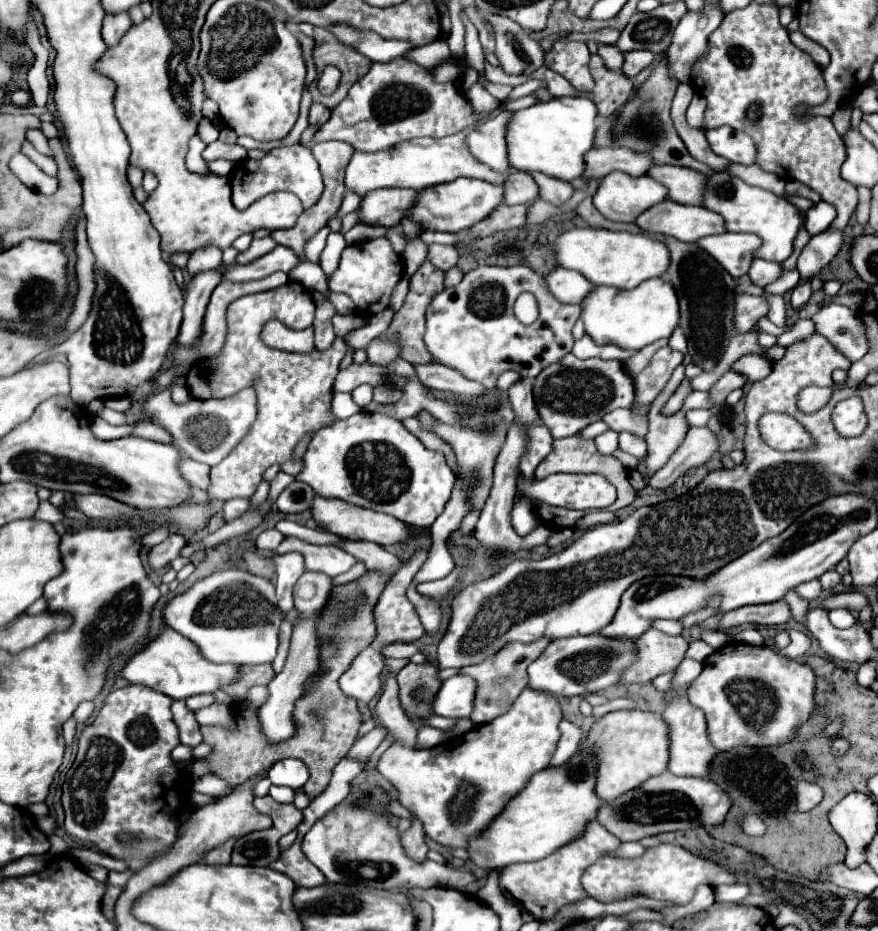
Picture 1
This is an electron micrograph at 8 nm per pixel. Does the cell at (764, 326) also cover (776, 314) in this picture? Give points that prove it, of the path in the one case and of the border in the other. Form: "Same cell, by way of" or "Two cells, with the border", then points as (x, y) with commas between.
Two cells, with the border (766, 317), (769, 318), (769, 320), (771, 320), (773, 324), (776, 324), (780, 327), (785, 327), (788, 323)

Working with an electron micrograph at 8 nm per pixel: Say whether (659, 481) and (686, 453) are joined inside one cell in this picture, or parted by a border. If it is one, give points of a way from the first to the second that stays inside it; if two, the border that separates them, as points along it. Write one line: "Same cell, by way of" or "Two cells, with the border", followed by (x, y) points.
Same cell, by way of (671, 467)

